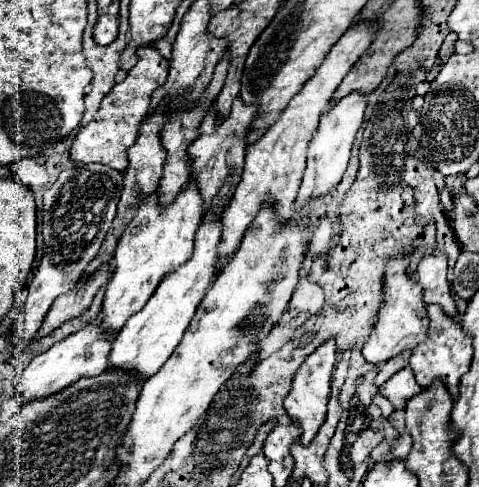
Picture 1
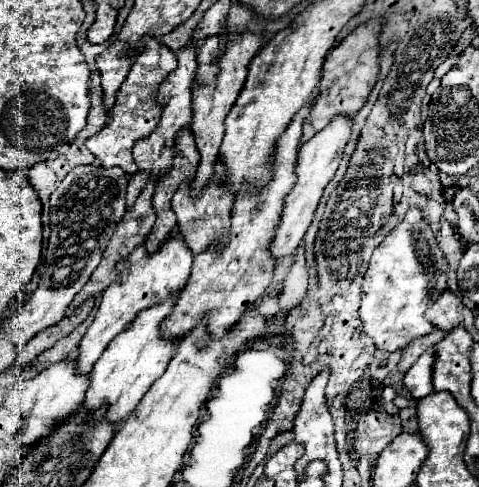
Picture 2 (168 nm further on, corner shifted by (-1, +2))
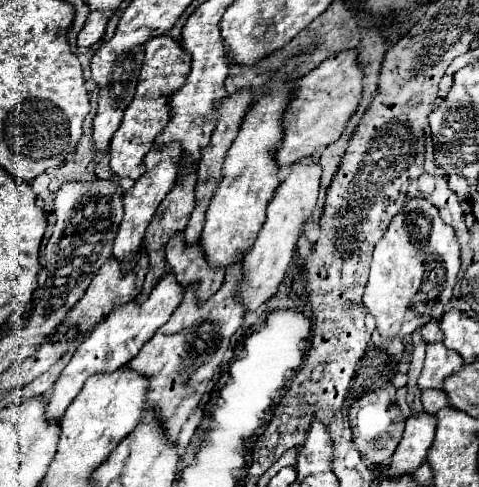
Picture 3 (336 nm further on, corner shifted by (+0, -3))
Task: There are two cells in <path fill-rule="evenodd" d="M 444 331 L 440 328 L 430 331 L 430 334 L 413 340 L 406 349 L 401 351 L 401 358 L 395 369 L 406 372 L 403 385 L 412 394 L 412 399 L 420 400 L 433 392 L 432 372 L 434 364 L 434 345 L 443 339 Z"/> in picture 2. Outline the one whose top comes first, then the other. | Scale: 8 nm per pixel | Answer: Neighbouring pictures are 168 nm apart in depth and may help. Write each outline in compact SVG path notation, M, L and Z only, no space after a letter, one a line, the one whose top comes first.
M435 328L435 330L430 331L430 334L427 334L427 336L413 340L411 344L406 346L406 349L401 351L400 361L398 365L395 366L395 369L398 371L401 370L401 372L407 372L408 369L416 363L416 360L418 360L418 357L420 357L422 353L426 353L426 350L434 347L439 340L443 339L443 335L443 330Z
M430 347L426 353L422 353L416 363L408 369L406 376L403 376L403 385L412 394L412 399L420 400L433 392L432 372L435 350Z

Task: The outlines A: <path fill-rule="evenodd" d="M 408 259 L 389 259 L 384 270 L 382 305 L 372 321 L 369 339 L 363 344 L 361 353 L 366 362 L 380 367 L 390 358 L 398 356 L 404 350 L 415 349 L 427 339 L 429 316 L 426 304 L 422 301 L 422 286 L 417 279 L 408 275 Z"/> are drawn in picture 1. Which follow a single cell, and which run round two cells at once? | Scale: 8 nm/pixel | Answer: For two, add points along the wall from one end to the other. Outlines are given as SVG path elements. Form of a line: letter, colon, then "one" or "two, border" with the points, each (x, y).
A: one

